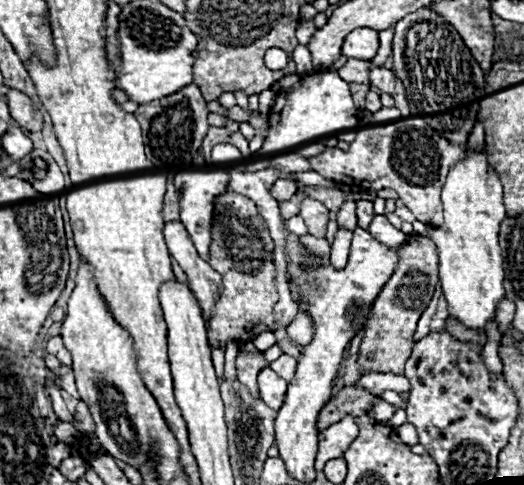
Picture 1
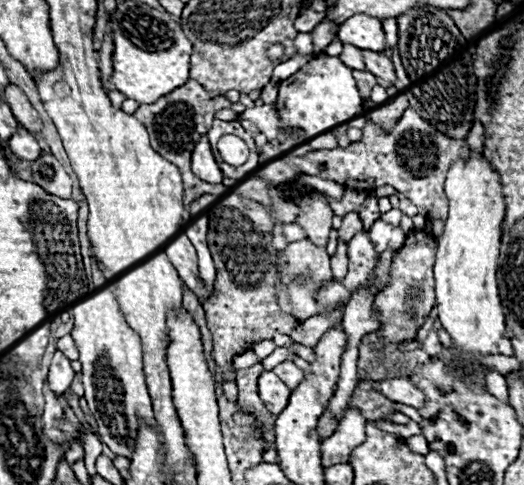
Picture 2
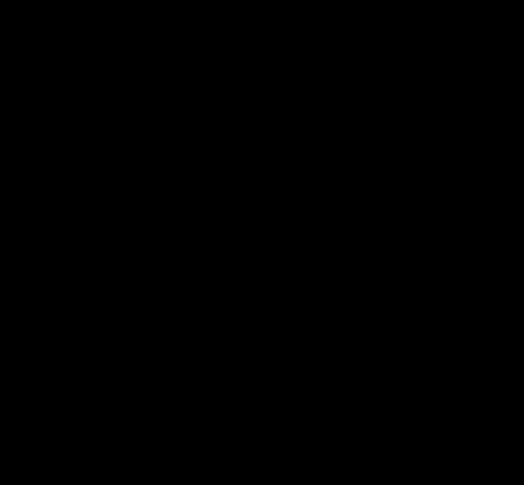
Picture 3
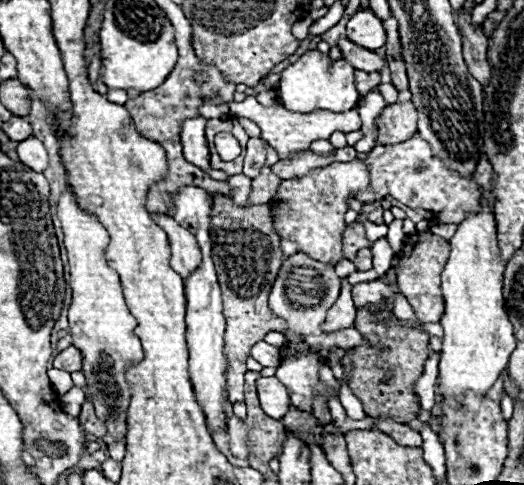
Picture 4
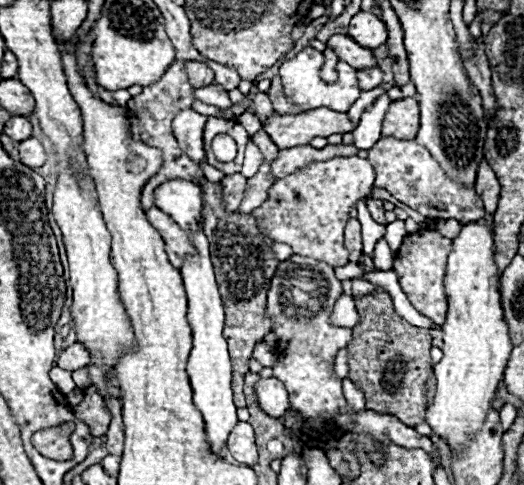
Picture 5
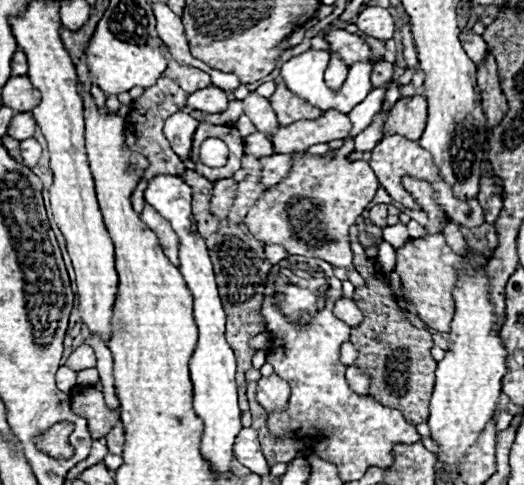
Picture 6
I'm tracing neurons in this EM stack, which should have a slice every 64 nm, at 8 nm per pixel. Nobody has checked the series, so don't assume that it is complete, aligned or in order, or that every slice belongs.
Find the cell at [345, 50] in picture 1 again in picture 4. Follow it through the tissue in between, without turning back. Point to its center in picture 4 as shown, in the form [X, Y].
[366, 29]

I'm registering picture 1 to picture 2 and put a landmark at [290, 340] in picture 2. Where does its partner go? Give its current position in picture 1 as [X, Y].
[288, 334]

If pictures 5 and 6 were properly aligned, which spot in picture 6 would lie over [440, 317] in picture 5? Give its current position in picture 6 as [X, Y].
[443, 324]

